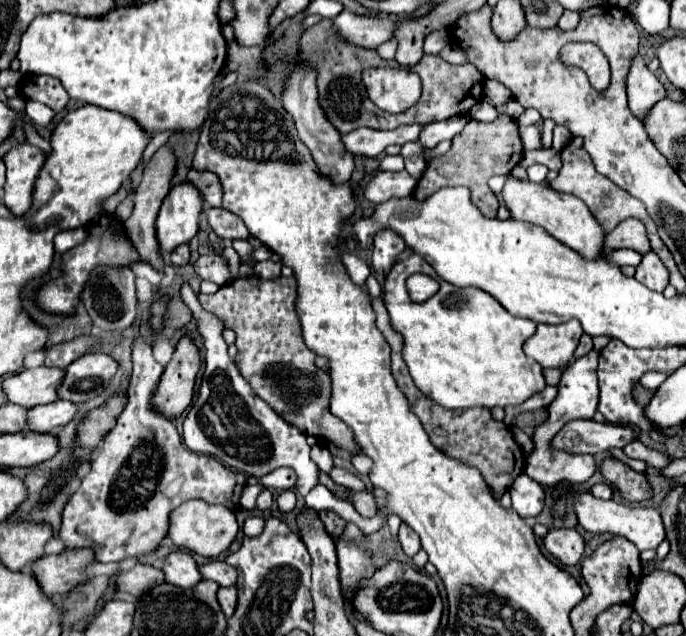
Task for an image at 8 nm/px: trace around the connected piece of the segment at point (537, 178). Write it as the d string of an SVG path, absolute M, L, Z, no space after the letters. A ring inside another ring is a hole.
M534 164L526 172L528 172L528 178L534 180L534 182L544 182L546 176L548 176L548 168L542 166L542 164Z

